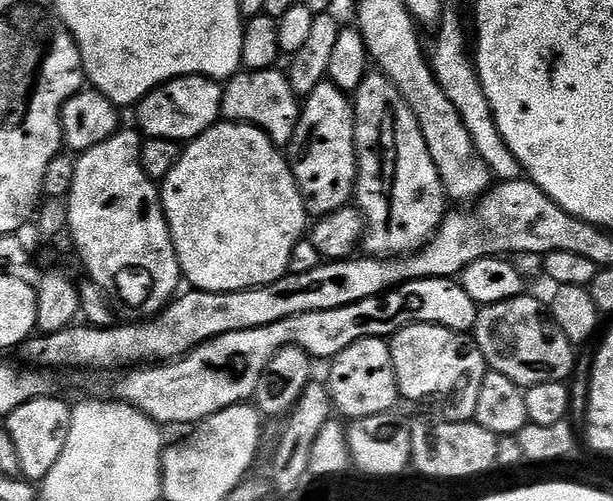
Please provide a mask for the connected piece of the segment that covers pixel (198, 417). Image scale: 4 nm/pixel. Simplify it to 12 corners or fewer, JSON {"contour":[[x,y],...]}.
{"contour":[[456,278],[232,331],[126,370],[114,396],[159,425],[252,400],[279,349],[329,361],[434,323],[472,332]]}

